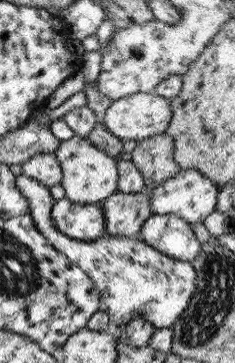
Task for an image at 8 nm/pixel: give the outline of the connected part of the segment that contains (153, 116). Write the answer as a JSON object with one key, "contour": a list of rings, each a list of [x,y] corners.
{"contour":[[[136,92],[113,100],[104,110],[101,123],[112,136],[122,141],[140,141],[165,132],[172,116],[170,99],[155,92]]]}

